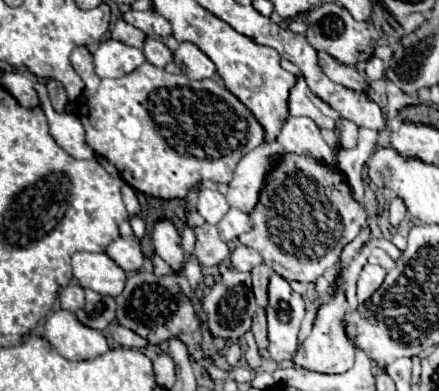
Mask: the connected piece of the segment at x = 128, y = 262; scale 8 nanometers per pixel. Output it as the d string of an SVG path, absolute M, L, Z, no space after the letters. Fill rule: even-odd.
M118 237L106 247L106 255L124 271L138 271L142 267L144 255L140 251L140 241L134 237Z

